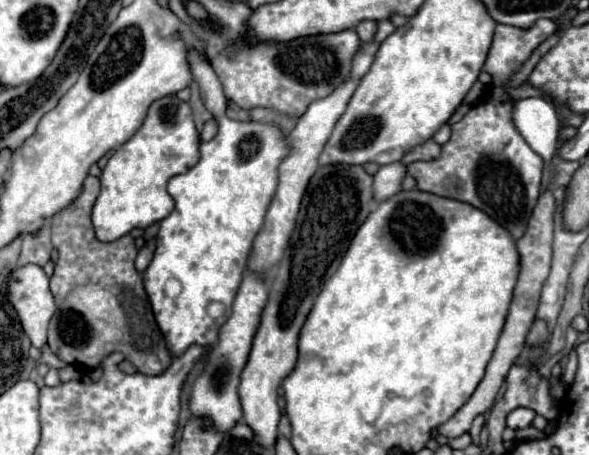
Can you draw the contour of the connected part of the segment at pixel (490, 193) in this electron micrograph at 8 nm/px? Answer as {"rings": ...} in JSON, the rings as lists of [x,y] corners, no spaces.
{"rings":[[[538,20],[530,30],[498,24],[492,48],[484,62],[484,72],[492,76],[492,84],[488,90],[490,94],[486,96],[486,102],[478,102],[464,114],[458,124],[452,124],[452,136],[442,146],[438,158],[428,162],[414,162],[408,166],[408,174],[416,178],[418,190],[462,200],[480,208],[498,224],[502,224],[514,240],[518,240],[526,228],[530,212],[540,194],[544,174],[542,156],[536,154],[528,142],[524,142],[524,138],[514,126],[514,104],[532,96],[540,96],[546,102],[552,102],[552,98],[530,82],[512,88],[510,78],[520,70],[520,66],[530,58],[530,54],[550,36],[548,32],[552,34],[552,24],[544,20]]]}

